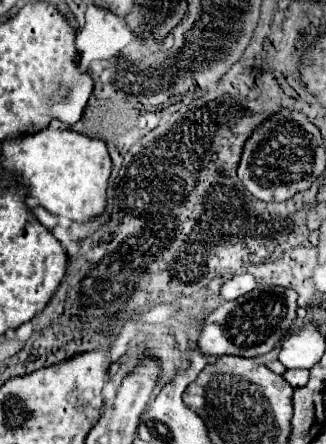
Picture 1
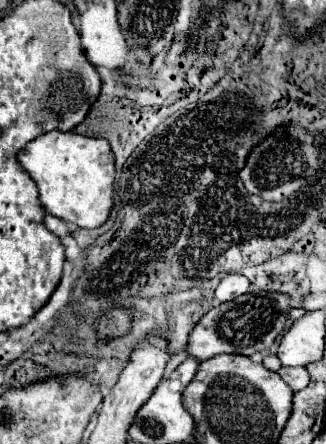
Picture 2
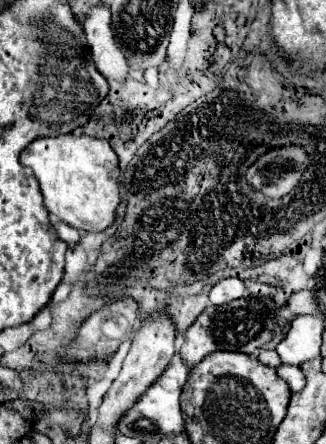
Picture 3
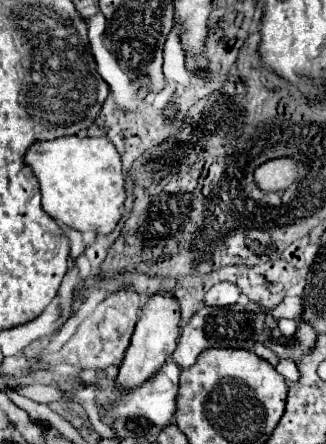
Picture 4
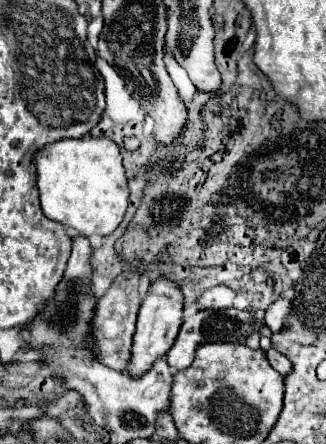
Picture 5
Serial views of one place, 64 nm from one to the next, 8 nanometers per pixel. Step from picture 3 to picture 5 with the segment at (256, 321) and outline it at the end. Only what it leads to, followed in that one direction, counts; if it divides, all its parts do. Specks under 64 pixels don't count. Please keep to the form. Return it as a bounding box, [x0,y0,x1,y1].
[166,308,254,370]

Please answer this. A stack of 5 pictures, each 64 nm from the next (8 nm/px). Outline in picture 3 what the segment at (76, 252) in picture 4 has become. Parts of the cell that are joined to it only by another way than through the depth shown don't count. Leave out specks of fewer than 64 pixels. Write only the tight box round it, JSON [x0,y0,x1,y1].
[54,222,80,248]

